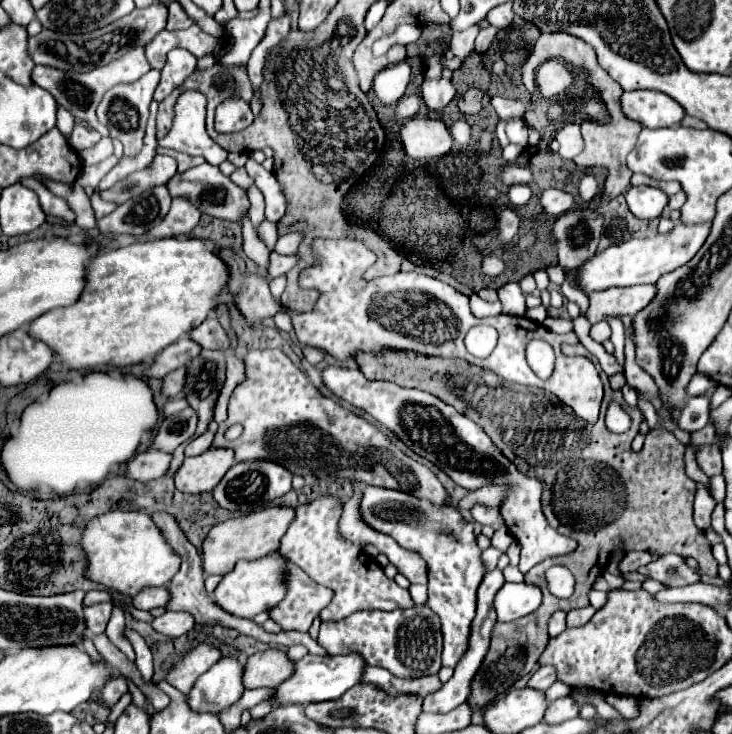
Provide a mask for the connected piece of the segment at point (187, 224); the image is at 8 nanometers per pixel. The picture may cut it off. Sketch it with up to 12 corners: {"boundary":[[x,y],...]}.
{"boundary":[[173,198],[163,222],[149,238],[183,236],[197,226],[199,208]]}

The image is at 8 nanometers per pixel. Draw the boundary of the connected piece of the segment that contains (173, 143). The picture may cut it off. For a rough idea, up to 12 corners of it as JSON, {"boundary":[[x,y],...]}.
{"boundary":[[201,92],[177,98],[169,134],[159,146],[203,156],[219,166],[227,150],[205,130],[207,100]]}

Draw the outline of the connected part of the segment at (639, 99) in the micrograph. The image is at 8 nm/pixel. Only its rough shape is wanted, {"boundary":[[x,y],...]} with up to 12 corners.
{"boundary":[[653,90],[625,92],[621,106],[645,128],[675,126],[685,110]]}

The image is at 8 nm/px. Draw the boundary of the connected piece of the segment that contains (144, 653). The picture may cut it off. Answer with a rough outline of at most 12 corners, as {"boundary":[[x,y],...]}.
{"boundary":[[131,628],[125,638],[137,654],[137,670],[147,678],[153,676],[153,654],[147,642]]}

